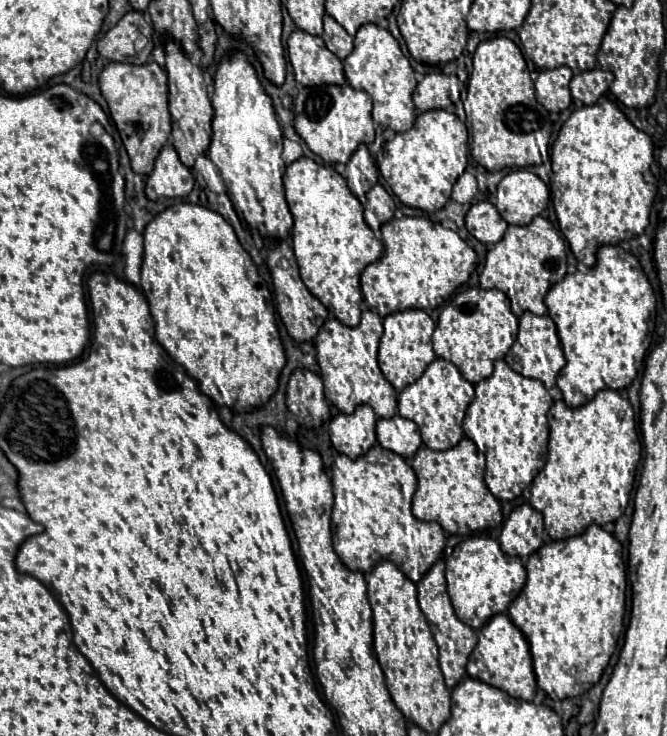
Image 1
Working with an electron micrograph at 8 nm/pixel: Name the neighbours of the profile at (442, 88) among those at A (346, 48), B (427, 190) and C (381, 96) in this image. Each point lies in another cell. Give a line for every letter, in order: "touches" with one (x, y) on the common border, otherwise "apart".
A: apart
B: touches (433, 108)
C: touches (412, 95)

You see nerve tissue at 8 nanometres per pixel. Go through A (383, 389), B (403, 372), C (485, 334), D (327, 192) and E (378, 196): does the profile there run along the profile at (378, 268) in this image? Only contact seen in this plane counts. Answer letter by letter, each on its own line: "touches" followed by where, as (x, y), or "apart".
A: touches (374, 311)
B: touches (405, 309)
C: touches (450, 296)
D: touches (366, 266)
E: touches (383, 224)

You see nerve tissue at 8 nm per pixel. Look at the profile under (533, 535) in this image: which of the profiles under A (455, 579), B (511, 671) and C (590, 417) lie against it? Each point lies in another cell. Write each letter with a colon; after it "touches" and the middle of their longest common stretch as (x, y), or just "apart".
A: touches (506, 554)
B: apart
C: touches (542, 518)

